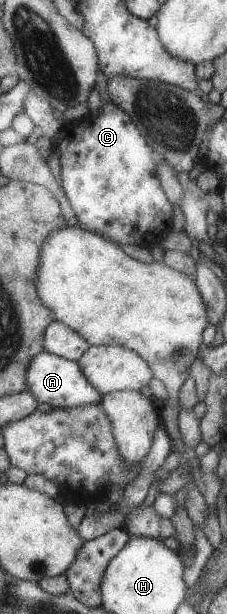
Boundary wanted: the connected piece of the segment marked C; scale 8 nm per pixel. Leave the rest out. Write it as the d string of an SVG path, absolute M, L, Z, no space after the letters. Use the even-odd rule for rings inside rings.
M104 103L96 117L88 115L82 119L70 134L63 134L56 141L56 152L60 154L62 167L62 187L75 211L78 226L96 232L108 239L141 247L153 247L160 244L166 233L172 229L172 203L166 197L157 174L159 157L133 119L118 106Z

